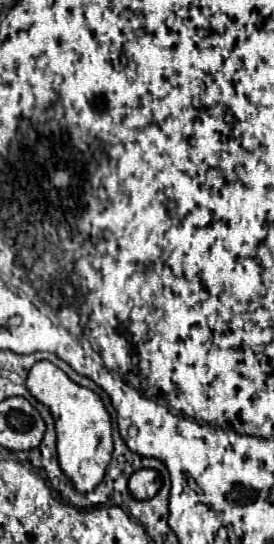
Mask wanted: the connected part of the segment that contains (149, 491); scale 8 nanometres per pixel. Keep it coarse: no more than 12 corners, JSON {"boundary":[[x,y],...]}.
{"boundary":[[150,468],[134,472],[128,482],[138,500],[152,498],[162,482]]}

